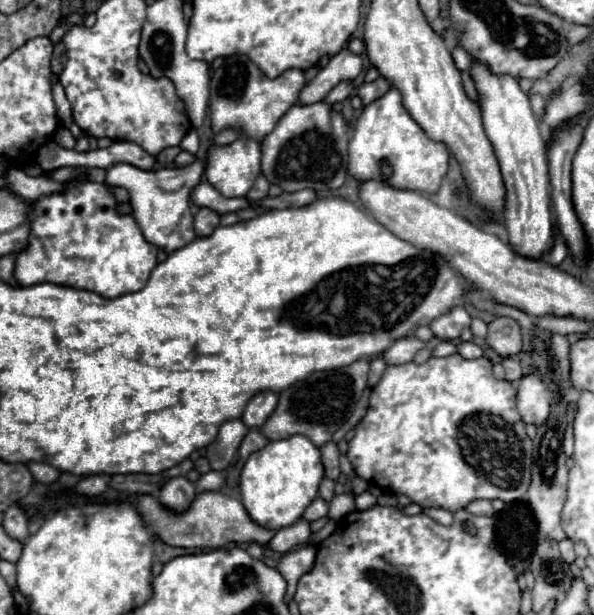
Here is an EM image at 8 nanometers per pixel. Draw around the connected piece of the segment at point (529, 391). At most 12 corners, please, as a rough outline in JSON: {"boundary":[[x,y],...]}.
{"boundary":[[537,373],[517,383],[517,411],[527,425],[549,417],[551,393]]}

